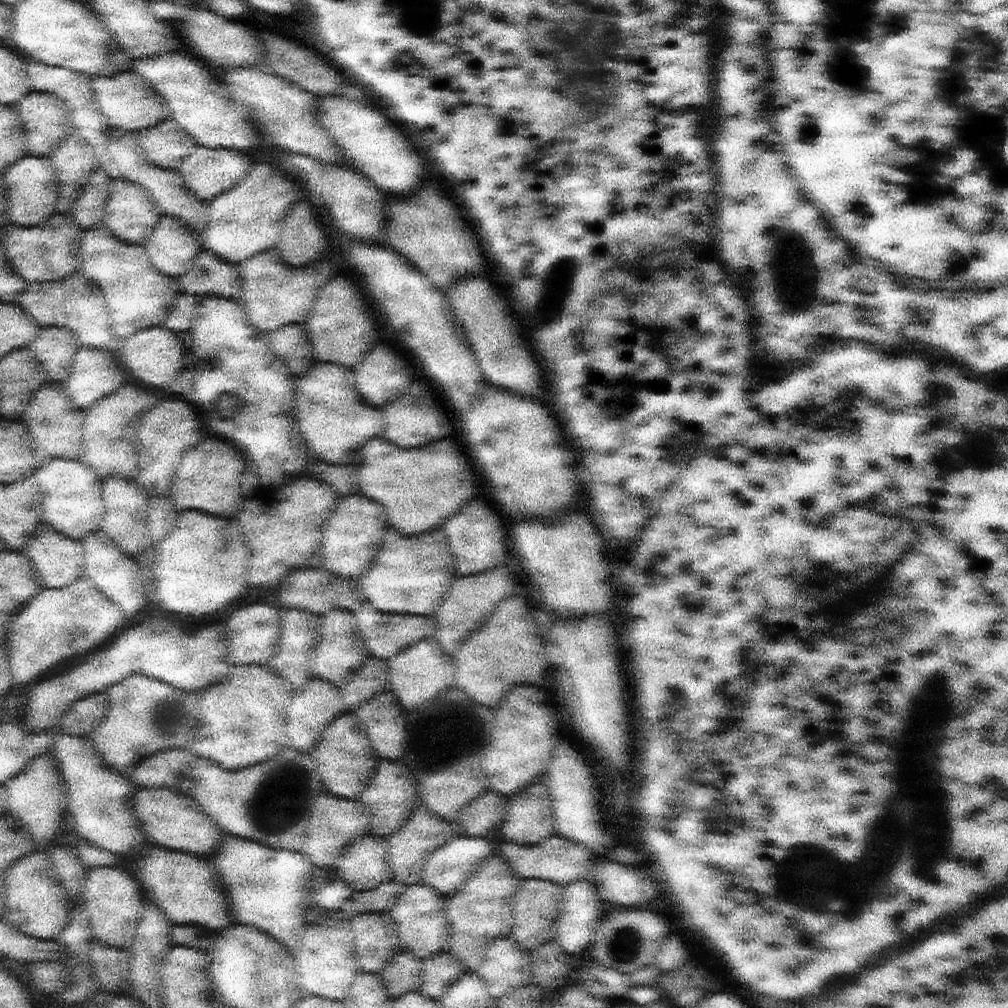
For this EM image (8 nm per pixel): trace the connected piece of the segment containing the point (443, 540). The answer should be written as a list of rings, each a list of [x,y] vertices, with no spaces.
[[[390,526],[386,532],[386,538],[383,538],[382,546],[378,549],[376,556],[374,555],[372,570],[366,576],[358,577],[360,590],[364,590],[364,596],[376,610],[397,612],[406,616],[426,616],[426,614],[432,614],[436,606],[443,601],[443,598],[430,598],[430,594],[434,594],[434,590],[452,590],[454,556],[450,556],[447,537],[442,532],[430,532],[428,536],[426,534],[419,536],[420,540],[418,537],[414,537],[414,540],[406,540],[406,538],[401,538],[400,532]]]

